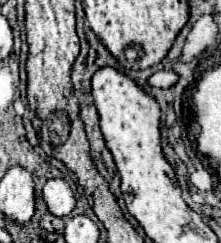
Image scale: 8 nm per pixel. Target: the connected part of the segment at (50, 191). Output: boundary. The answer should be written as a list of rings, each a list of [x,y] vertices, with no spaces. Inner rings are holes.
[[[52,178],[42,188],[44,202],[54,216],[68,216],[74,210],[74,194],[62,178]]]

